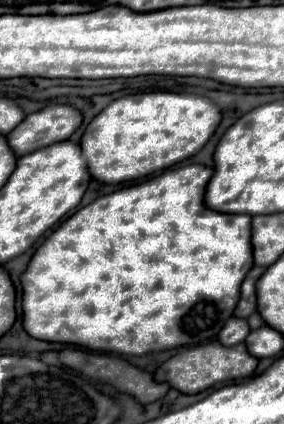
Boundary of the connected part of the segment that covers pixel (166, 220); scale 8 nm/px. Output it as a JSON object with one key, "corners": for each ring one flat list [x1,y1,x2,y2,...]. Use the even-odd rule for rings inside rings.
{"corners":[[188,164,182,168,172,168,162,172,158,178,150,178,146,182,120,188,108,196,102,196,94,200,92,204,84,206,76,214,72,214,68,220,64,220,52,236,34,252,34,256,28,262,28,268,20,276,22,284,22,326,24,330,38,340,44,342,62,342,62,344,74,344,88,350,98,352,112,352,120,356,142,356,150,352,162,352,172,350,178,346,198,346,214,340,218,332,222,330,222,324,232,318,234,308,238,304,238,288,242,284,242,276,252,268,250,260,250,216,242,214,218,214,204,206,204,190,212,176,212,168,200,166,200,164]]}

